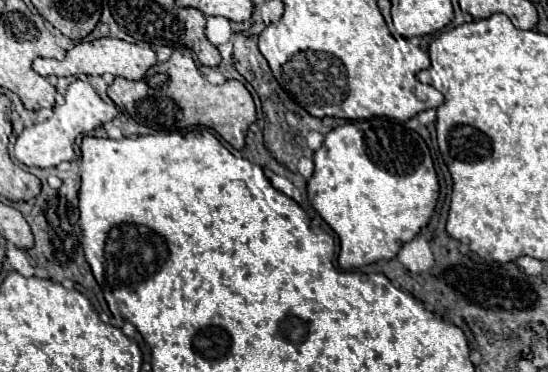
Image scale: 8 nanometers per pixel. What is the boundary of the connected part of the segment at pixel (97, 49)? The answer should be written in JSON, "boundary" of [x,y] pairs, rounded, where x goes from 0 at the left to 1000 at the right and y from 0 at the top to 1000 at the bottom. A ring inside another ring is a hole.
{"boundary":[[[186,99],[175,110],[150,110],[142,121],[135,121],[120,153],[113,164],[102,159],[77,159],[69,153],[62,164],[62,191],[73,196],[77,207],[128,207],[128,202],[190,202],[190,196],[204,196],[208,207],[226,207],[226,212],[241,212],[252,218],[263,207],[263,196],[285,169],[285,148],[276,132],[272,116],[250,110],[246,116],[234,116],[223,105],[204,105],[204,99]]]}

